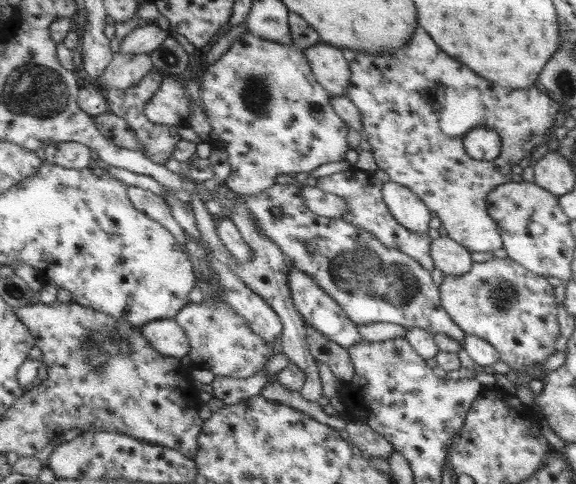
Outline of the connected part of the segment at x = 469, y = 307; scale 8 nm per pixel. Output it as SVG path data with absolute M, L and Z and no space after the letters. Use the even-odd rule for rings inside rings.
M491 258L487 262L471 262L470 270L460 276L443 276L438 286L440 304L447 317L464 333L481 338L499 354L499 360L509 366L514 374L539 368L555 352L555 340L560 337L556 320L557 302L554 288L546 277L539 277L526 270L511 258Z

